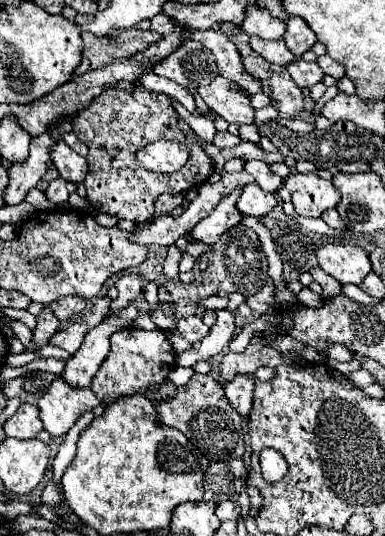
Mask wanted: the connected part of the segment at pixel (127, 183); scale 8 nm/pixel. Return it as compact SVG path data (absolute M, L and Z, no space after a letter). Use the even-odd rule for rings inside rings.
M134 85L134 91L108 89L108 93L102 93L96 101L92 101L92 105L88 109L84 109L84 113L76 115L76 119L72 121L72 131L76 133L76 137L80 141L84 141L88 145L88 155L86 155L88 175L84 179L84 185L86 185L86 191L88 191L88 201L96 211L108 213L108 215L118 215L120 219L130 219L134 223L144 223L152 217L154 201L162 193L172 193L172 195L186 193L194 187L200 187L204 181L208 181L208 177L214 173L214 163L212 163L210 155L204 151L204 147L200 145L202 139L196 137L196 135L186 135L180 129L178 119L180 119L180 115L172 107L172 99L168 95L148 91L142 85ZM156 139L176 139L176 141L182 141L190 147L192 157L188 159L188 163L178 173L156 173L156 171L144 169L134 159L136 151L140 151L144 145L148 145Z

